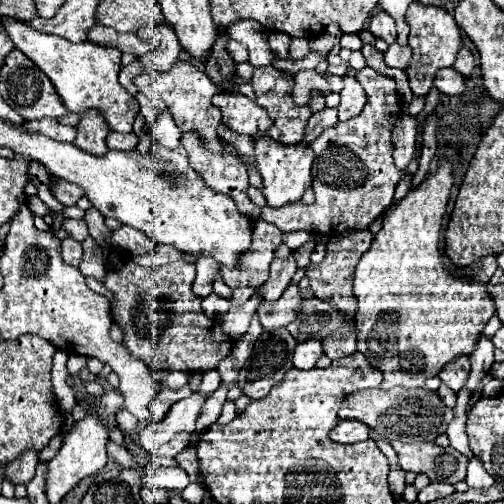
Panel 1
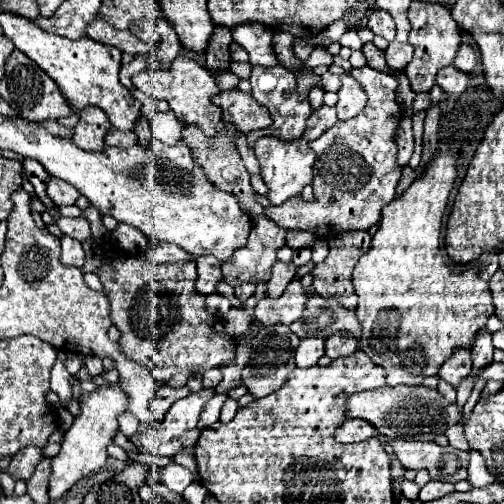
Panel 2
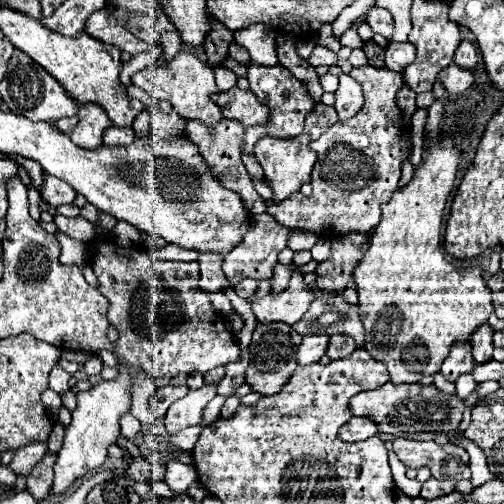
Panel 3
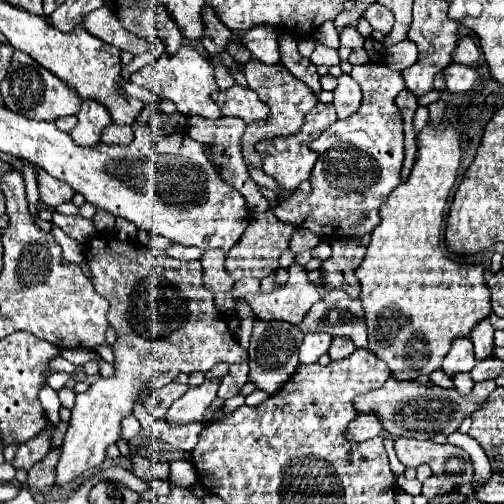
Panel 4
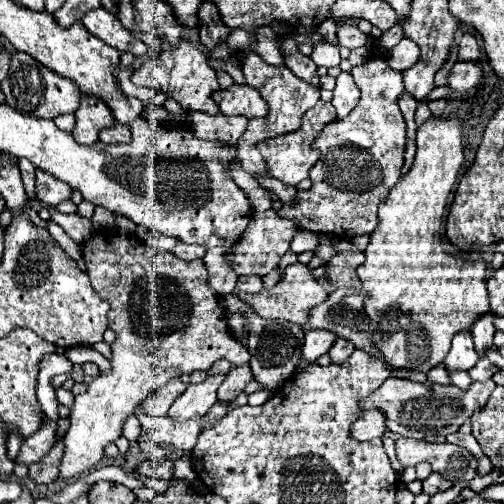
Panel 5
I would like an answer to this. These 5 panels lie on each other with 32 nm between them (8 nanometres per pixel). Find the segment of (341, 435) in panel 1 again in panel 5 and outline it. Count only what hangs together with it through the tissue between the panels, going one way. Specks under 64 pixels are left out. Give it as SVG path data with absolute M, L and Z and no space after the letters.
M364 410L362 416L352 426L352 436L356 440L372 440L386 432L384 412L380 410Z

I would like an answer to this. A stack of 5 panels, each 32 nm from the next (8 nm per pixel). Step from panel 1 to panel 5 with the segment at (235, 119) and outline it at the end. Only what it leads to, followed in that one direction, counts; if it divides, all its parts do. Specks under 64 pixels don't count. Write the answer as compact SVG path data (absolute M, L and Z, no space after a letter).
M232 84L226 90L216 90L212 94L212 100L226 116L244 114L246 118L254 118L254 116L266 116L268 112L264 98L248 84Z

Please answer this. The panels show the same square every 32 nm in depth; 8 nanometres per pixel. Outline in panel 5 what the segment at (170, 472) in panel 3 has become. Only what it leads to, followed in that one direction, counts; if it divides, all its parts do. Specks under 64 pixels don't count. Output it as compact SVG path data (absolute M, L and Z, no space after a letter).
M176 460L174 464L174 478L178 480L186 480L186 482L192 482L196 478L196 472L192 470L192 462L190 460Z

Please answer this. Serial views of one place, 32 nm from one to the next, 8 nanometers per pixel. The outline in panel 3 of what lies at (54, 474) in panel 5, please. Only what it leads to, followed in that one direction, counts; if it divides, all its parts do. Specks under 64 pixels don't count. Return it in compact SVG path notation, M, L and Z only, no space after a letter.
M48 454L44 456L34 470L28 474L28 492L40 500L46 498L50 488L52 488L52 476L54 476L54 462L56 462L56 454Z

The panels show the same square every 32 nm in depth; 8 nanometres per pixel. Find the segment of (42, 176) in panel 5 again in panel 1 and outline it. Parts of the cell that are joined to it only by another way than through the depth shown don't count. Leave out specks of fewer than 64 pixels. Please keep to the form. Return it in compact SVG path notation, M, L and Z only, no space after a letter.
M54 180L54 184L50 186L50 192L64 206L74 206L78 202L78 198L84 196L82 188L78 188L76 184L64 182L64 180Z

